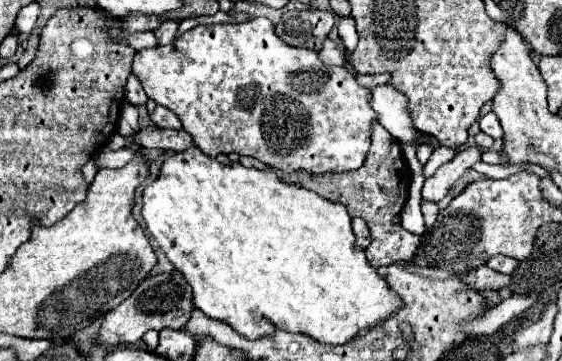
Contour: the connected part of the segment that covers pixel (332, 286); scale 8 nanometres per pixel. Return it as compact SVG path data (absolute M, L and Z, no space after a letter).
M191 147L183 153L175 153L163 161L161 175L157 177L155 183L151 183L143 191L143 217L147 223L147 229L151 235L157 239L159 247L167 255L167 259L179 269L187 283L193 287L193 303L197 309L201 309L209 319L223 321L231 325L237 333L245 335L247 339L261 339L261 337L271 337L275 327L289 331L289 333L301 333L309 335L311 339L327 345L345 345L347 341L355 339L361 335L361 331L369 331L381 323L385 323L395 311L403 307L403 301L393 293L393 289L387 285L385 277L379 275L375 267L365 257L365 251L361 251L355 245L355 235L351 229L351 217L347 209L341 203L329 203L327 199L319 197L313 191L301 189L297 185L287 185L281 183L273 171L259 171L259 169L245 169L241 163L231 163L227 155L217 155L215 159L209 159L199 147Z

